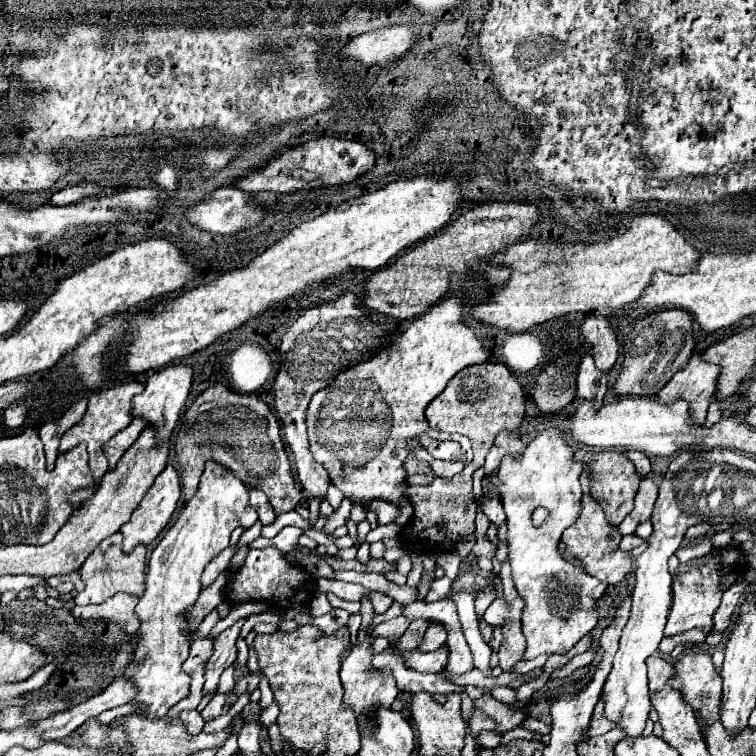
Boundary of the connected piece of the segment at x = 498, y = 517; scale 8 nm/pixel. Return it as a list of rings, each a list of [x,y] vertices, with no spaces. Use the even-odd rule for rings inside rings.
[[[490,489],[490,497],[482,497],[482,511],[488,515],[488,519],[496,525],[500,525],[502,521],[506,521],[506,513],[502,509],[502,503],[498,499],[496,489]]]

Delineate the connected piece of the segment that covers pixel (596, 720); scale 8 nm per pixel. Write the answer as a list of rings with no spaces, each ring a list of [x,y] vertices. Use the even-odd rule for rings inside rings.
[[[598,701],[598,705],[594,707],[594,713],[592,713],[592,721],[590,721],[590,735],[588,737],[596,737],[596,735],[604,735],[608,733],[610,729],[614,729],[616,725],[612,725],[612,721],[608,721],[604,717],[604,701]]]

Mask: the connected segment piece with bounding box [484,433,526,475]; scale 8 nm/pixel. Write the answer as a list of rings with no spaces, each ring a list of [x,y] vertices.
[[[498,433],[496,441],[494,441],[494,445],[492,445],[492,449],[490,449],[488,457],[486,457],[486,465],[484,465],[486,475],[490,475],[492,471],[498,469],[502,457],[506,453],[512,453],[512,455],[518,453],[520,455],[524,451],[524,447],[526,447],[526,443],[516,433]]]

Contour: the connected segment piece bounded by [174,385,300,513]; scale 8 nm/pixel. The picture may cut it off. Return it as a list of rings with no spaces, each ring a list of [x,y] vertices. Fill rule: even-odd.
[[[224,385],[206,389],[184,413],[174,449],[182,467],[186,501],[198,487],[204,463],[212,459],[236,473],[244,485],[262,489],[276,513],[292,511],[300,503],[300,491],[294,485],[290,463],[280,439],[280,423],[270,407],[256,395],[242,395]]]

